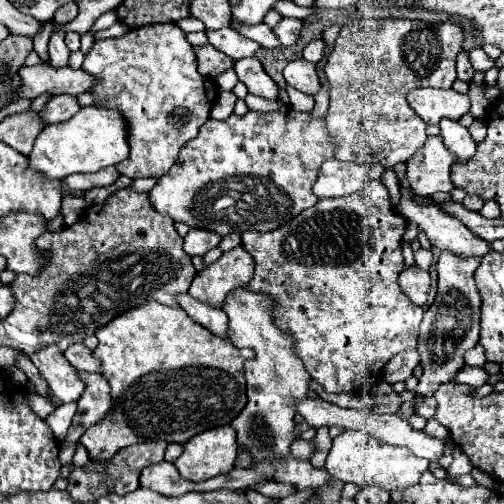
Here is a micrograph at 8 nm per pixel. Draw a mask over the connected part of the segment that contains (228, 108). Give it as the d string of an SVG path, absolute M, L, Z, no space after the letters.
M219 92L217 102L213 103L213 110L211 110L211 118L215 120L225 120L229 114L233 114L233 109L237 97L233 92Z

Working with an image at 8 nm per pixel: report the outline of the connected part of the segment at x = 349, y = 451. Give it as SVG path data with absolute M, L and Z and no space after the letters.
M345 430L341 436L333 438L333 446L325 462L325 470L337 480L353 482L361 488L379 486L389 492L415 486L419 482L419 476L427 470L427 466L429 462L417 458L409 448L385 444L381 440L375 440L371 434L363 430Z

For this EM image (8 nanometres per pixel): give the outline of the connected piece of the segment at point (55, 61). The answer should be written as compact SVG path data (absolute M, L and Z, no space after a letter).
M51 34L51 40L49 40L49 60L47 64L53 66L53 68L65 68L69 66L69 48L65 46L63 42L65 34Z

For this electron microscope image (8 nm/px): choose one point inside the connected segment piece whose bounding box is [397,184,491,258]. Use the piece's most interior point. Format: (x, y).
(444, 232)

